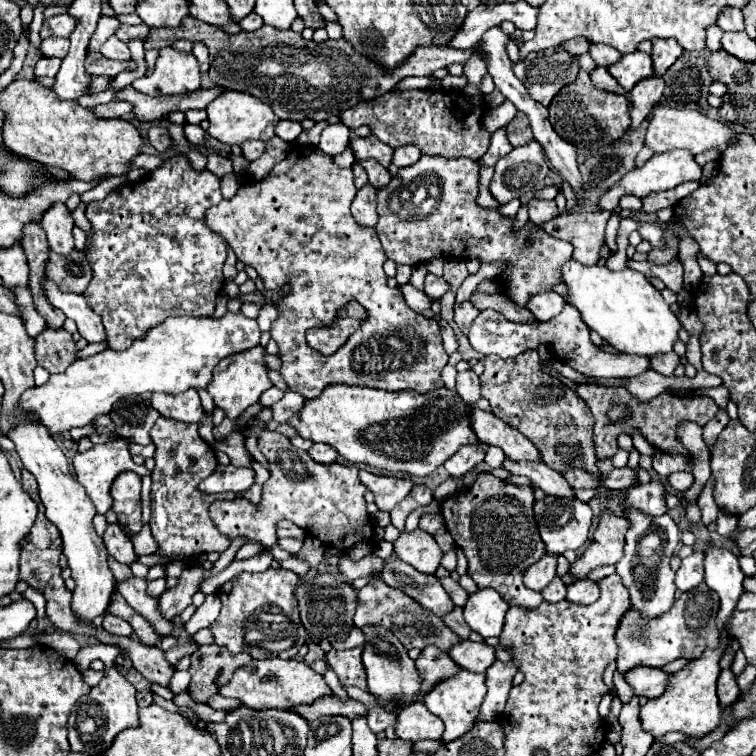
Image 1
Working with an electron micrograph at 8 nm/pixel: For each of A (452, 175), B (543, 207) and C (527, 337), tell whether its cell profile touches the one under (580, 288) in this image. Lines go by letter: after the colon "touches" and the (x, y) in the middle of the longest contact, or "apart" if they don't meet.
A: touches (561, 266)
B: apart
C: touches (579, 315)

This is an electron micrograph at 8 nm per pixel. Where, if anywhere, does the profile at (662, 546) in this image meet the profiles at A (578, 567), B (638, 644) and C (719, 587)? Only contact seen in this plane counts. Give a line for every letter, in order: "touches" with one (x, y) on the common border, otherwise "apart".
A: touches (624, 541)
B: touches (653, 616)
C: apart

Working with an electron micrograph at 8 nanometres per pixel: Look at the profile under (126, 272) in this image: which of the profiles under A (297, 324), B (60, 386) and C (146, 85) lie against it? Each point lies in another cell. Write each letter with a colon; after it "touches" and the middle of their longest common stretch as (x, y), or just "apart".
A: touches (211, 228)
B: touches (154, 327)
C: apart

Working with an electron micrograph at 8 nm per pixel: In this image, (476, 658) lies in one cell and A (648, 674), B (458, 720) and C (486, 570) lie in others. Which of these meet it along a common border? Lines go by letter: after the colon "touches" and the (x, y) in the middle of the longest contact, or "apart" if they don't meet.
A: apart
B: touches (473, 671)
C: apart

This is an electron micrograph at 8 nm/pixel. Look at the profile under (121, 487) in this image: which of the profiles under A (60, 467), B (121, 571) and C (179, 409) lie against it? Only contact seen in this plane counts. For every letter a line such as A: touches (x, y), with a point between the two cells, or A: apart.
A: apart
B: apart
C: apart

